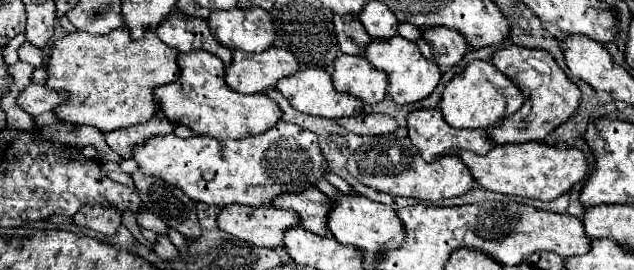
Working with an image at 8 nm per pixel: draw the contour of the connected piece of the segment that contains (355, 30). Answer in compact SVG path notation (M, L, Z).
M335 16L333 24L341 52L365 54L365 46L371 42L371 36L361 26L357 16Z

